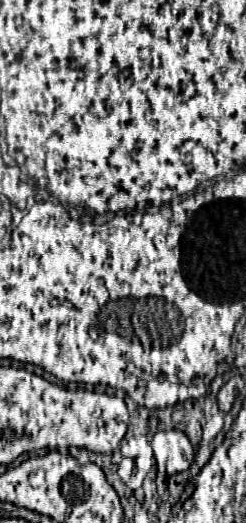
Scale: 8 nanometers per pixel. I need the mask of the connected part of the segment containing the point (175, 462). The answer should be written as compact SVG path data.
M157 431L151 439L155 461L161 473L175 475L187 471L193 463L195 449L183 431Z

